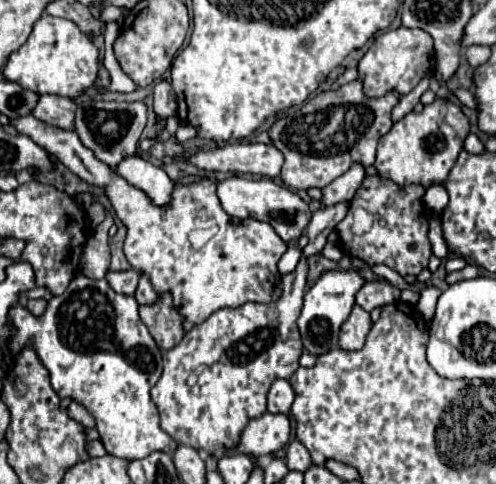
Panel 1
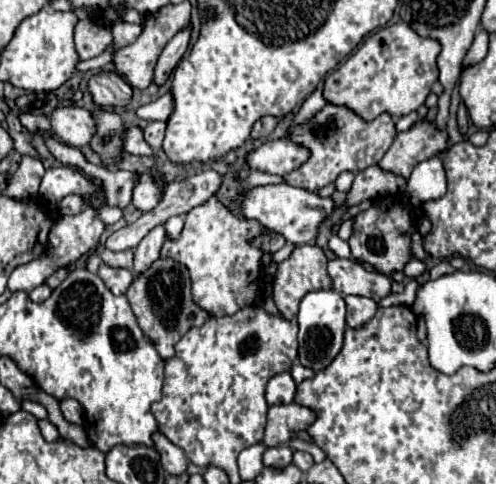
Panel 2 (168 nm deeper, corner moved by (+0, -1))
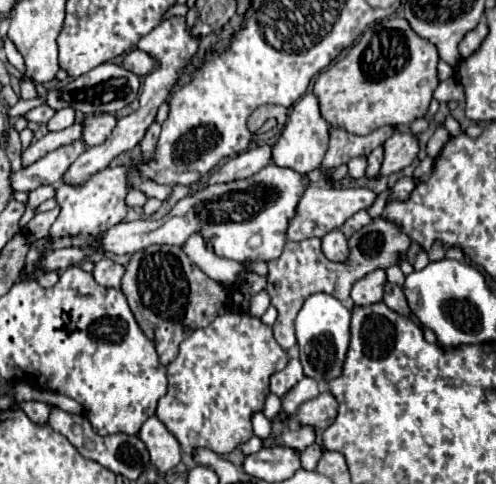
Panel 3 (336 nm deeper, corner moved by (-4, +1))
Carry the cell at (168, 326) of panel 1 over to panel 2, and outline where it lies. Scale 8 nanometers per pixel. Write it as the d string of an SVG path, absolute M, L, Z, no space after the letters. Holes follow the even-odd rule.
M158 258L150 264L148 270L144 270L142 274L136 274L132 284L126 290L126 298L132 306L138 326L152 340L152 344L154 344L156 352L162 356L162 360L168 360L176 354L174 344L192 326L202 326L206 322L206 318L210 318L210 314L192 300L190 286L192 286L190 272L184 264L178 264L172 258Z

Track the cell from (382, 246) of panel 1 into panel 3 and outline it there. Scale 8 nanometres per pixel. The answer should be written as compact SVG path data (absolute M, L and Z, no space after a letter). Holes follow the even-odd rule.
M374 218L368 226L354 232L354 236L348 240L348 248L350 248L350 258L346 264L328 262L328 258L322 254L320 240L308 238L302 242L286 242L282 256L268 262L268 270L272 270L272 280L270 280L270 272L268 272L266 290L272 298L272 306L276 306L276 310L278 310L278 320L272 328L274 328L276 342L284 350L290 350L296 344L294 320L298 316L298 310L302 308L302 302L310 294L326 292L326 294L336 296L342 302L348 300L350 288L354 286L354 282L358 282L360 278L364 278L366 274L370 274L378 268L386 270L390 266L398 264L400 256L404 252L408 252L408 248L410 248L410 238L408 238L408 234L402 234L402 230L398 230L398 226L394 226L394 222L386 222L384 218Z

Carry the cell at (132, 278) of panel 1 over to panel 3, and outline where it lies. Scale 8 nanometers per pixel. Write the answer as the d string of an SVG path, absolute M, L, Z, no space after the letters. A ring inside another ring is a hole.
M102 258L100 262L96 262L94 266L94 280L106 288L120 288L120 280L122 274L126 272L126 268L122 264L112 262L110 258Z

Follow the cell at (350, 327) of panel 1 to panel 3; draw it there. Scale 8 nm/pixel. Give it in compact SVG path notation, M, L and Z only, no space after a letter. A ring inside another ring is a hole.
M374 270L372 274L364 276L352 286L352 302L356 306L372 306L374 302L382 300L384 294L384 284L386 284L386 272L384 270Z

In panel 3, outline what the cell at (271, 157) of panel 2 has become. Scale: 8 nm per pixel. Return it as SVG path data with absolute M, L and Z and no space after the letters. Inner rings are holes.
M304 94L294 106L292 106L292 118L288 118L278 142L272 146L272 162L276 166L286 166L294 172L306 174L310 170L316 170L328 150L328 122L322 118L318 98L314 94Z

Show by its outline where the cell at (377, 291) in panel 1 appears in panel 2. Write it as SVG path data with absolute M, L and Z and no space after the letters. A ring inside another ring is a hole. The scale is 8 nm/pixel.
M352 258L328 260L328 274L334 280L334 290L342 294L370 296L376 302L390 294L390 278L378 272L368 272Z

